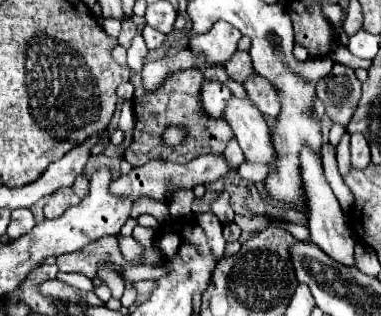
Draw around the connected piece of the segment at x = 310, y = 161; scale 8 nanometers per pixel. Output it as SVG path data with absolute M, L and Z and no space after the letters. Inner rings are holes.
M303 146L301 156L299 156L299 168L301 168L301 182L303 182L303 194L305 194L305 210L307 210L307 222L309 222L309 232L311 240L333 260L339 260L341 264L355 264L353 258L353 246L355 246L355 234L353 228L347 224L347 214L339 208L339 202L329 188L325 174L323 174L323 160L321 154L315 154L313 148Z

